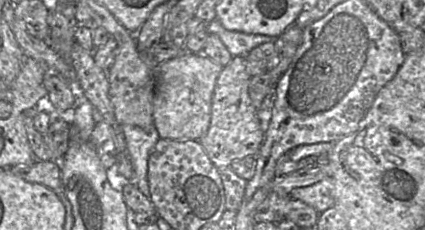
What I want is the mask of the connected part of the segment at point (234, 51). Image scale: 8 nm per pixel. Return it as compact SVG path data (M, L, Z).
M217 19L209 23L207 32L208 34L217 34L233 57L246 56L252 49L260 44L275 39L267 35L247 34L227 30Z

